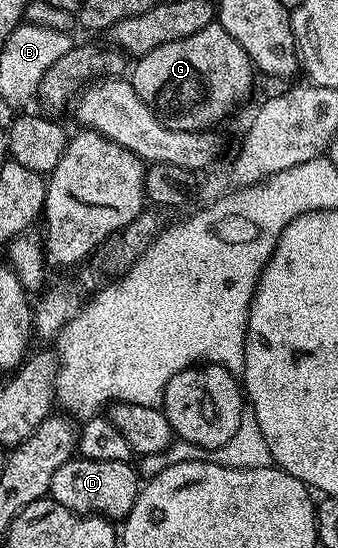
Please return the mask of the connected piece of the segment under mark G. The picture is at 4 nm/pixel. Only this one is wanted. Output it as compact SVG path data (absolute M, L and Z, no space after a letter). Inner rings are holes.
M214 21L211 25L207 25L207 29L199 29L199 33L191 33L191 37L183 37L179 41L167 41L167 45L159 45L159 49L151 49L151 53L140 56L136 60L137 63L133 67L133 75L131 74L131 82L135 93L139 93L141 100L150 107L161 120L171 129L179 129L180 131L204 131L212 128L212 123L217 123L229 111L229 106L236 101L240 95L245 95L253 87L253 75L255 76L255 68L253 62L247 57L247 53L243 49L243 45L239 45L239 41L235 41L235 37L231 37L231 33L227 33L227 29L223 29L221 24Z

